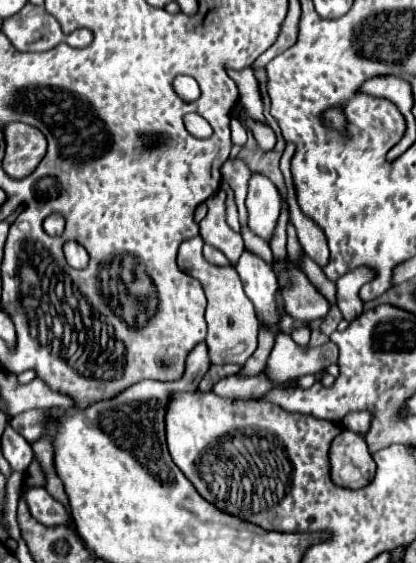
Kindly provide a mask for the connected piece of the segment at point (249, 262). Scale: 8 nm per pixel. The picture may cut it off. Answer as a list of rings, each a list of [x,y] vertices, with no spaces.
[[[243,252],[239,262],[235,264],[243,280],[243,288],[247,298],[253,302],[255,312],[263,328],[277,334],[281,322],[281,308],[277,304],[277,278],[269,264],[257,258],[251,252]]]

